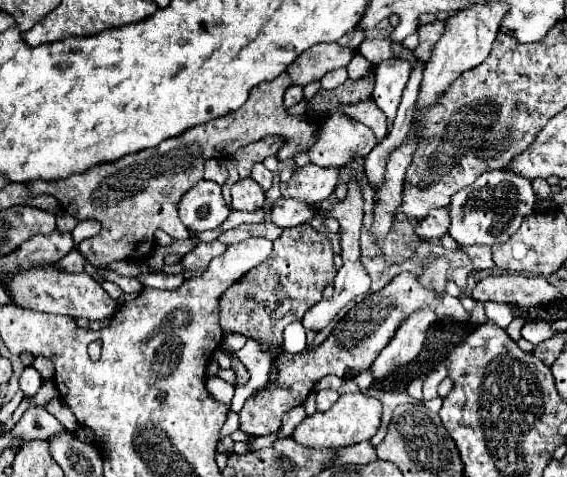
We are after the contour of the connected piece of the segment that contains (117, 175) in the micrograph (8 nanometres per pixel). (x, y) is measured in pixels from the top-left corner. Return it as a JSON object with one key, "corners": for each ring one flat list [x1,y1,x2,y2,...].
{"corners":[[287,73,279,75,273,81,265,81,265,83,259,83,257,87,253,87,249,101,243,107,239,107,237,111,231,111,229,115,223,115,221,119,213,119,209,123,203,123,201,127,191,127,189,131,185,131,173,139,165,139,165,143,161,143,161,147,153,147,149,151,137,151,133,155,125,155,123,159,117,159,111,163,101,163,97,167,91,167,89,171,71,175,69,179,57,179,57,181,41,181,39,179,33,183,27,183,27,187,33,195,37,195,37,193,55,195,61,201,63,209,67,213,75,215,77,219,101,221,101,225,103,225,101,233,79,243,79,251,85,255,85,259,93,267,105,267,113,261,145,259,145,257,149,257,149,253,155,245,155,231,157,229,167,231,173,239,179,239,179,241,185,241,191,237,191,233,187,231,187,227,181,223,181,219,177,215,177,205,179,205,179,199,203,179,203,165,207,159,213,159,213,157,225,159,227,155,231,155,239,147,245,147,257,139,263,139,267,135,281,135,281,137,285,137,285,147,277,153,277,157,281,161,285,161,299,151,307,151,317,141,319,133,317,133,317,129,313,129,313,125,309,125,309,121,305,117,287,115,285,105,283,105,283,95,285,95,289,85,291,85,289,75]]}

